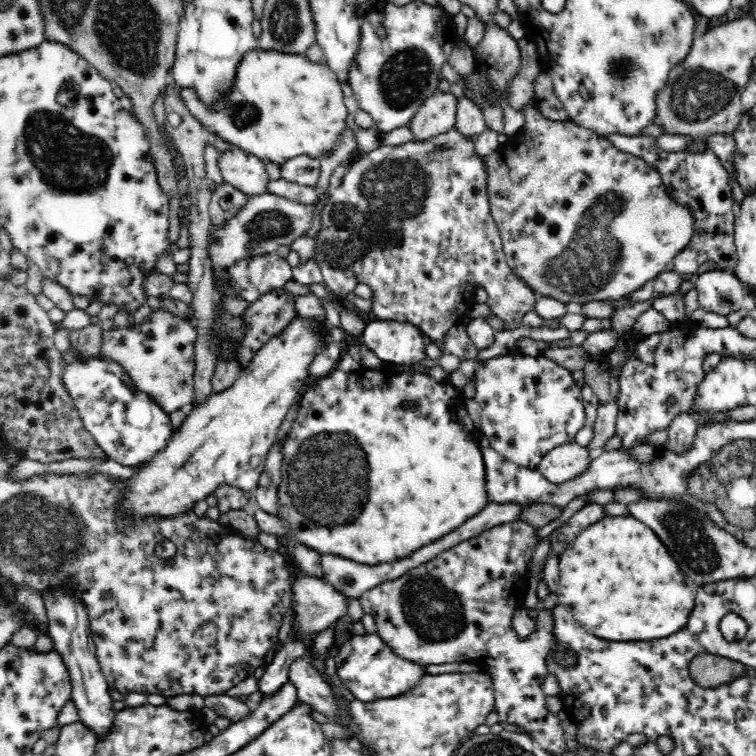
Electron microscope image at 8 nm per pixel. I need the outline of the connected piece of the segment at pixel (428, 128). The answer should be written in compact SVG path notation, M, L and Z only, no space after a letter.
M436 92L427 98L407 125L412 141L431 139L455 125L458 98L451 93Z

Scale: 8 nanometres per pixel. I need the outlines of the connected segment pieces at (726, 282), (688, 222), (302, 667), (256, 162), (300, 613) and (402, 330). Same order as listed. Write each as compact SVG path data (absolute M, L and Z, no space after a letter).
M710 269L698 274L695 282L699 306L708 312L727 315L740 310L742 298L746 294L732 271Z
M532 102L524 104L521 112L524 116L524 126L514 135L507 136L498 149L482 158L487 172L486 189L490 212L496 221L503 251L508 265L512 267L512 272L532 286L538 296L555 298L568 306L572 303L573 307L576 304L582 305L592 301L618 300L630 292L638 290L644 286L645 282L654 280L656 276L664 272L664 268L674 260L674 256L680 254L680 250L684 250L684 247L688 246L689 240L692 239L693 218L687 206L673 200L673 197L670 196L666 185L661 180L660 173L639 156L618 150L618 147L614 146L610 139L596 136L591 130L586 130L570 120L557 122L546 119L540 109L536 105L532 105Z
M297 656L288 665L289 683L296 689L298 701L326 714L330 720L337 715L335 698L324 677L311 665L311 656Z
M238 148L220 153L218 159L225 184L233 186L248 197L268 193L270 177L265 165L258 157Z
M295 567L292 590L295 601L292 625L296 625L300 639L304 635L318 634L320 631L328 629L336 620L348 614L350 606L355 605L355 601L342 595L323 578L312 578L305 572L297 570L297 567Z
M377 319L367 324L360 337L361 341L374 352L384 364L414 365L429 358L425 353L427 344L426 337L422 335L416 326L407 321Z

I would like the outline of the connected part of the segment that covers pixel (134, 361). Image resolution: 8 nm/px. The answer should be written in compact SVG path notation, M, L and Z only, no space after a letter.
M156 308L154 310L144 310L138 317L135 318L134 321L135 326L124 326L124 328L114 327L111 330L106 330L102 334L102 342L100 344L100 352L97 356L98 358L111 358L111 360L115 360L116 364L121 364L123 370L126 371L128 376L131 376L132 383L136 384L136 388L139 388L140 391L144 392L144 394L151 396L152 400L165 412L170 414L174 412L174 410L178 410L182 408L182 406L186 406L186 404L190 404L195 399L195 389L194 389L194 380L193 374L195 371L195 342L196 342L196 330L194 326L193 320L190 318L181 318L176 314L168 312L166 309Z

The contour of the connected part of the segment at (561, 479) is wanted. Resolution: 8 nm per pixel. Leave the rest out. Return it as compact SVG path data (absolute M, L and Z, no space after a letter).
M574 442L552 450L540 462L538 469L550 484L564 484L584 474L593 460L588 449Z

